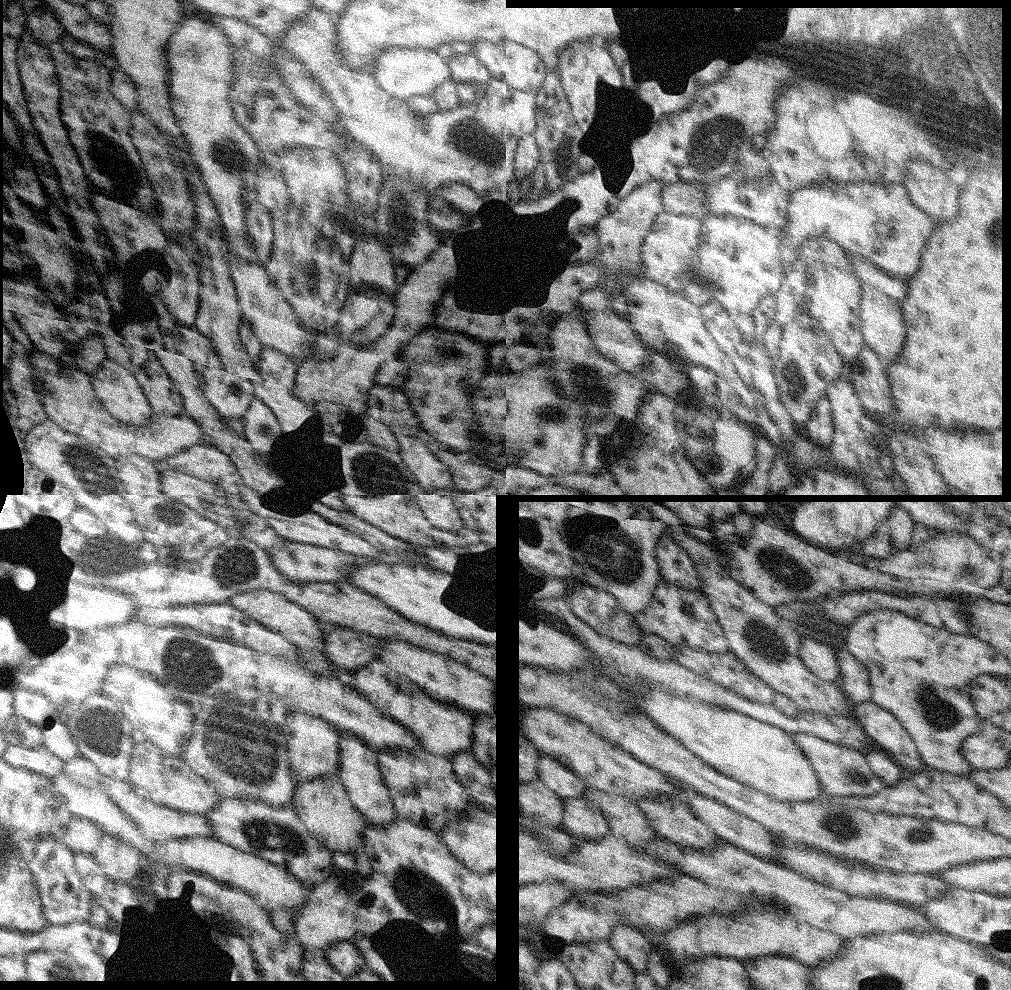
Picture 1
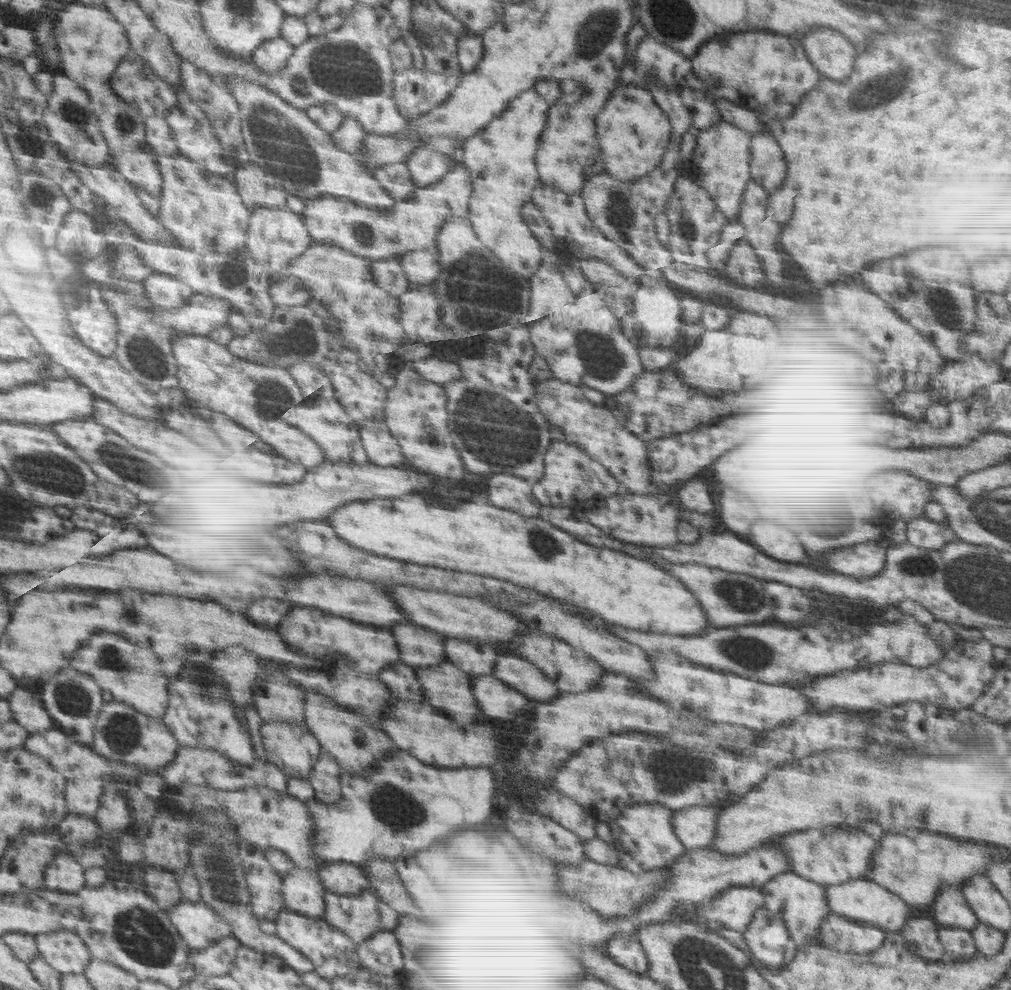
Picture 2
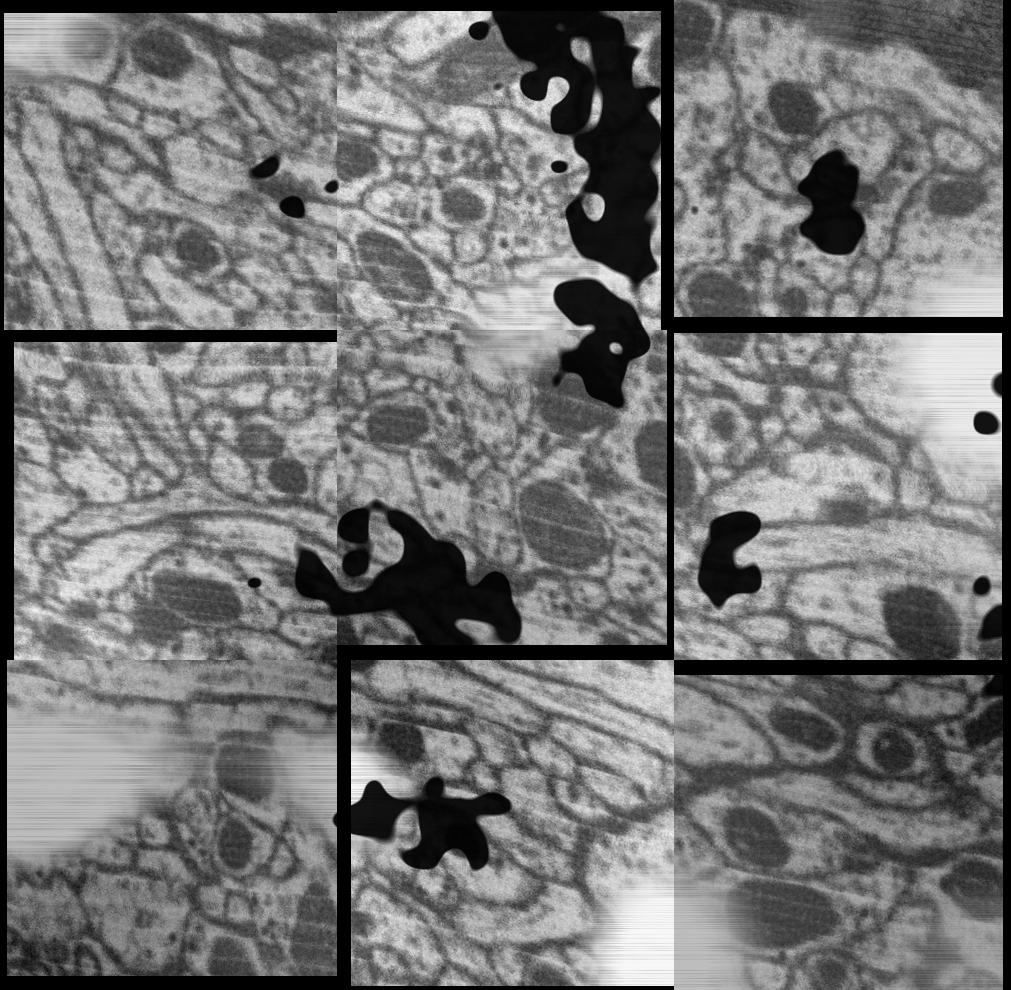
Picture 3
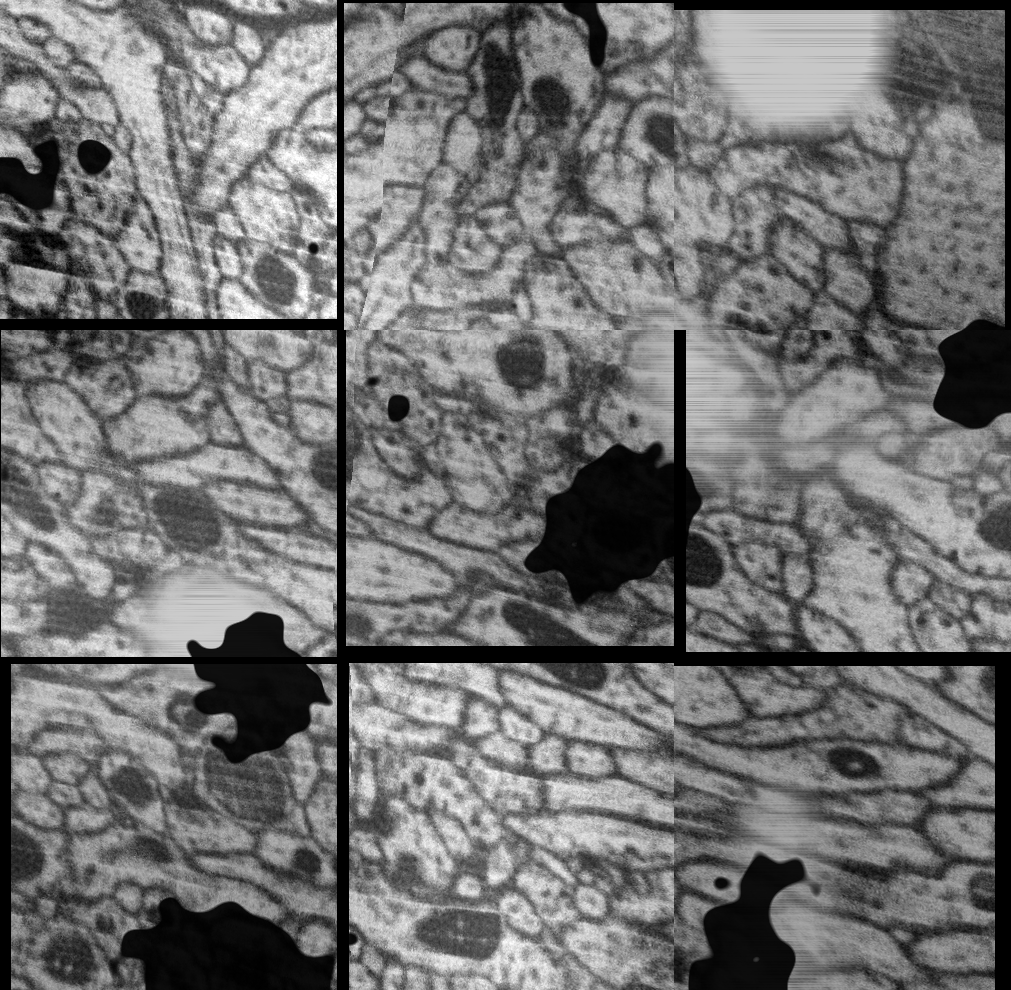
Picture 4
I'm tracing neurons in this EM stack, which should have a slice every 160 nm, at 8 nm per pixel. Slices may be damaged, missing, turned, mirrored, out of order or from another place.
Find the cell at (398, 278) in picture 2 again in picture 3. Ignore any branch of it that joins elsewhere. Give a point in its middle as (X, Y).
(489, 372)

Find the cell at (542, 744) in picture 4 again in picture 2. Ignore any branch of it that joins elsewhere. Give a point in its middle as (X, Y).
(498, 700)

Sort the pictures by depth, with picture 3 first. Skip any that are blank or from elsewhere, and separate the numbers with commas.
3, 2, 1, 4

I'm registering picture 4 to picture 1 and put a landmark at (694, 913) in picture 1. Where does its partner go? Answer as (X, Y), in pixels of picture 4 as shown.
(632, 826)

